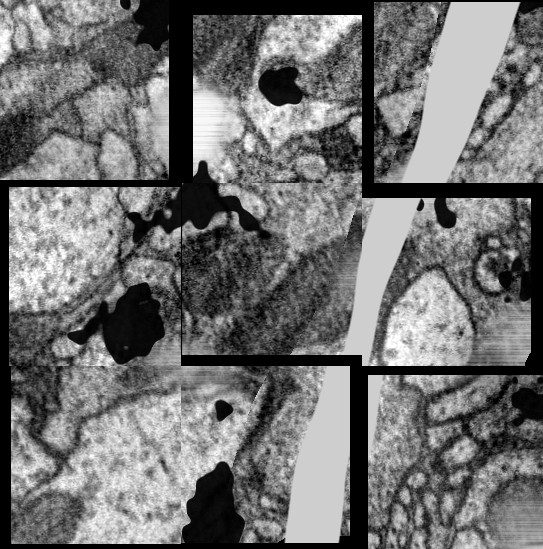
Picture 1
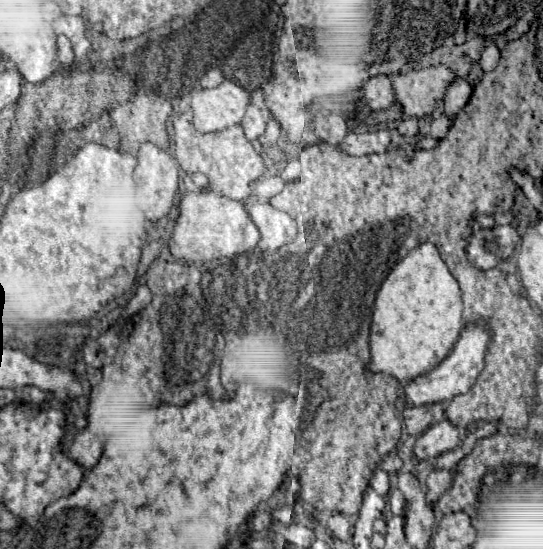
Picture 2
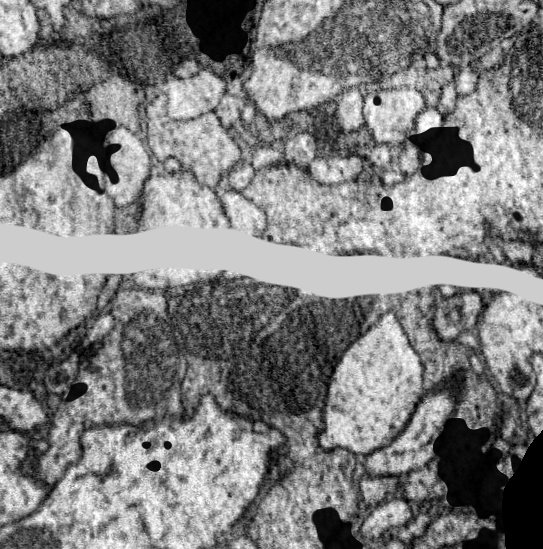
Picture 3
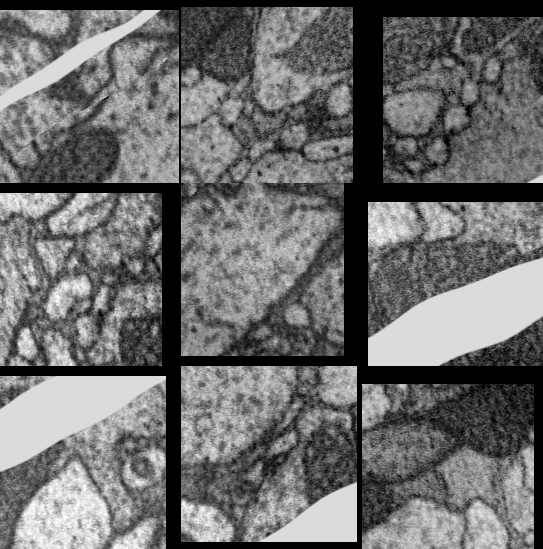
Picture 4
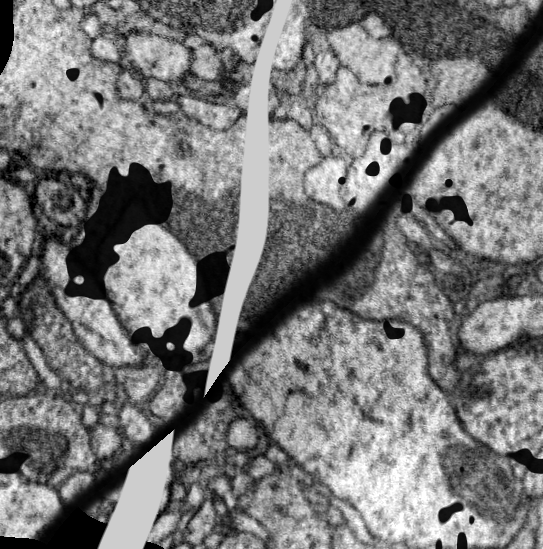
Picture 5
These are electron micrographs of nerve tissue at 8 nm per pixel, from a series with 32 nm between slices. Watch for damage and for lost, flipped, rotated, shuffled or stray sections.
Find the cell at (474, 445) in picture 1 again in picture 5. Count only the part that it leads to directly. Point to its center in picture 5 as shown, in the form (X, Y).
(135, 424)

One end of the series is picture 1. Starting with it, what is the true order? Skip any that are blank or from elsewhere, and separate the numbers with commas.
1, 2, 3, 4, 5

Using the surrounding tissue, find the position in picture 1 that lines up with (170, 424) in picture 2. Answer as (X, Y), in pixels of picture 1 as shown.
(150, 408)

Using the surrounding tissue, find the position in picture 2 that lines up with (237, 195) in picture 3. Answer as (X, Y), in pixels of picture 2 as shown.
(266, 205)

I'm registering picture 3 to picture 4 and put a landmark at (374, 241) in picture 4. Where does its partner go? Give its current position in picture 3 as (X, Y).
(177, 280)

